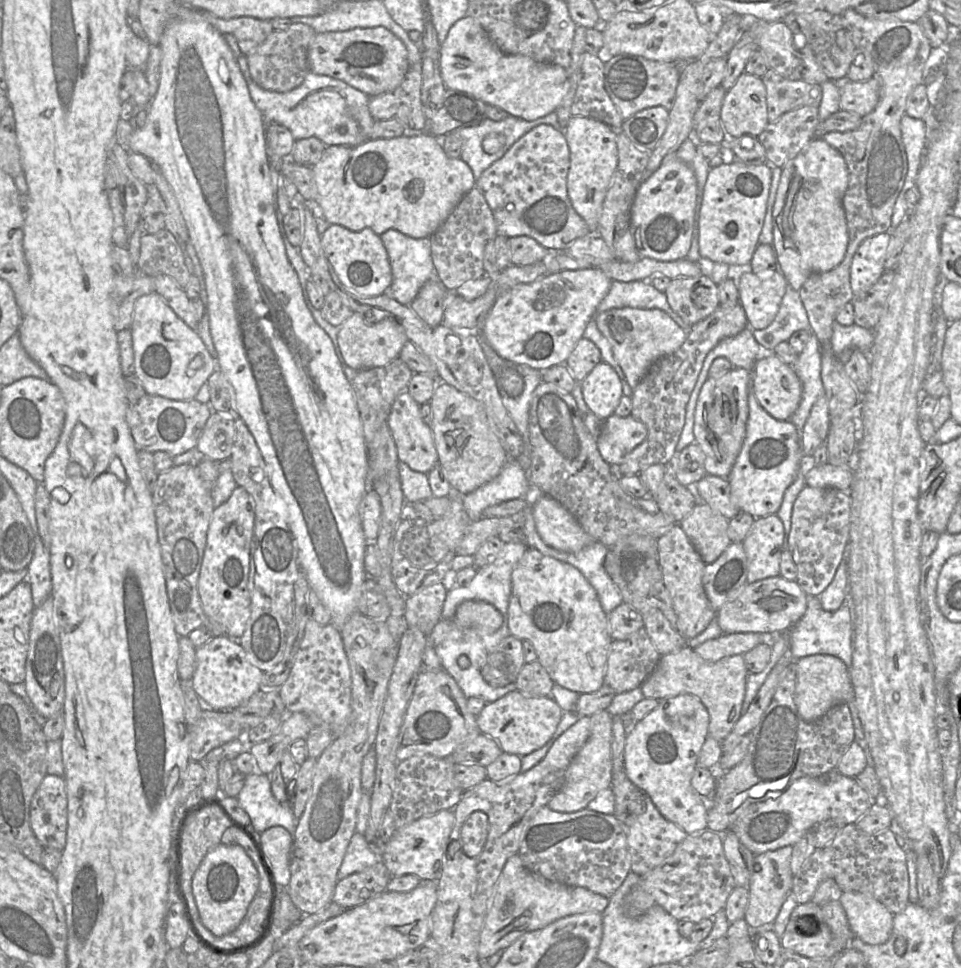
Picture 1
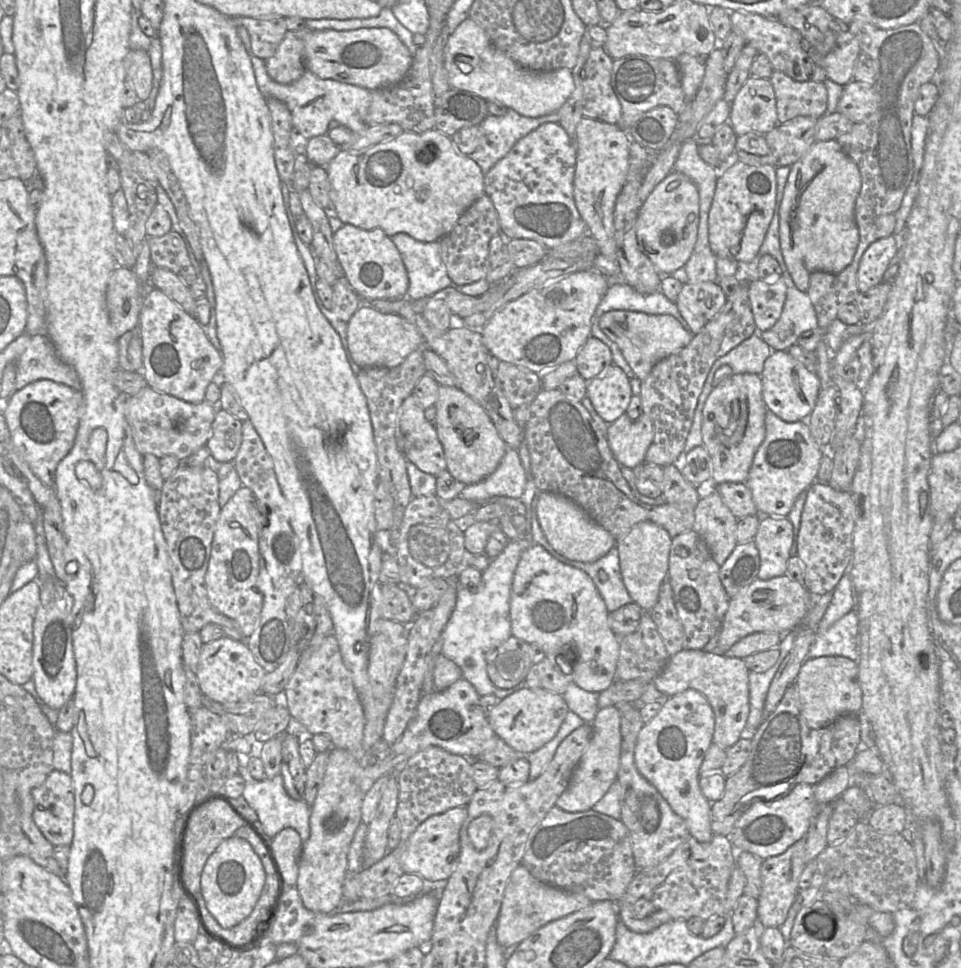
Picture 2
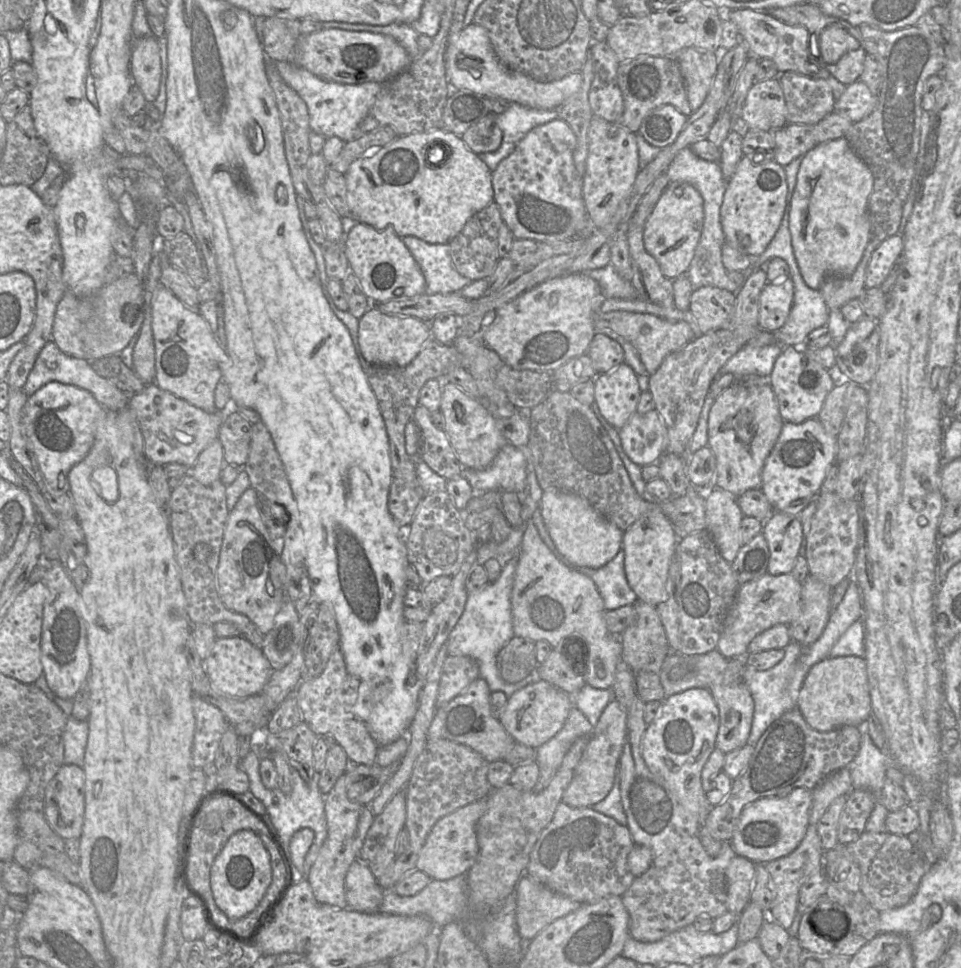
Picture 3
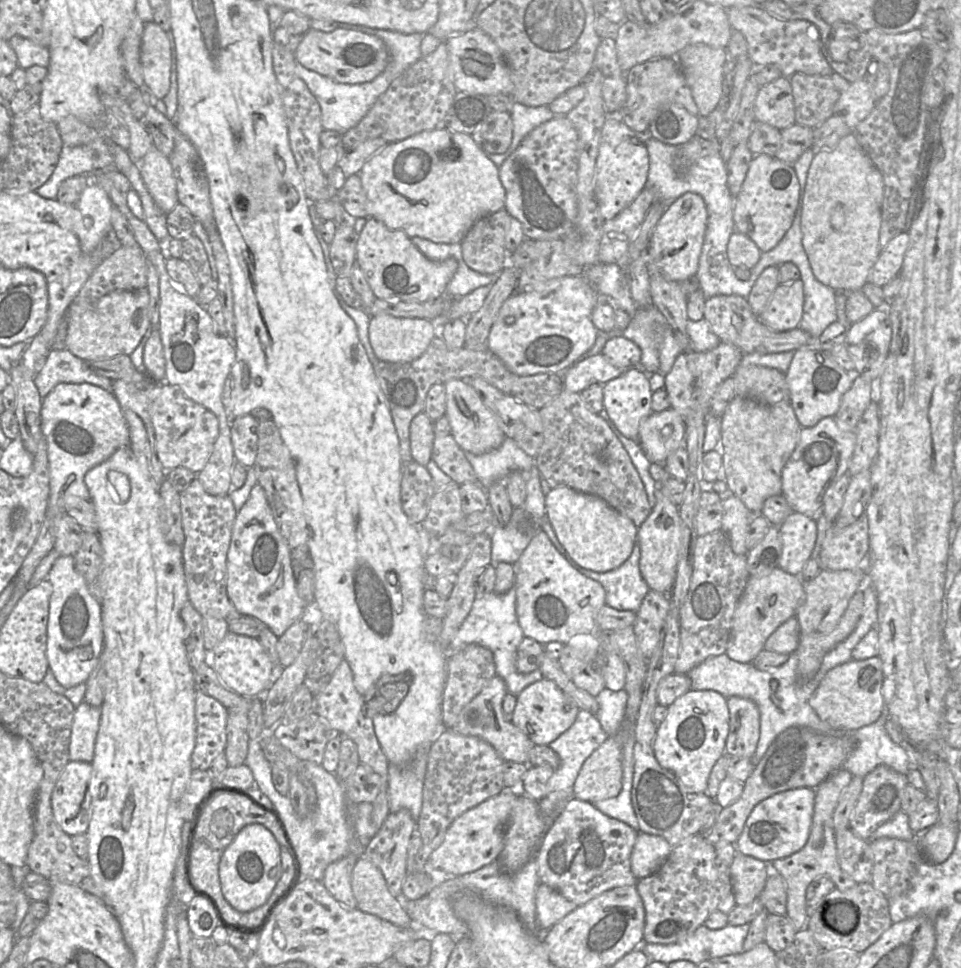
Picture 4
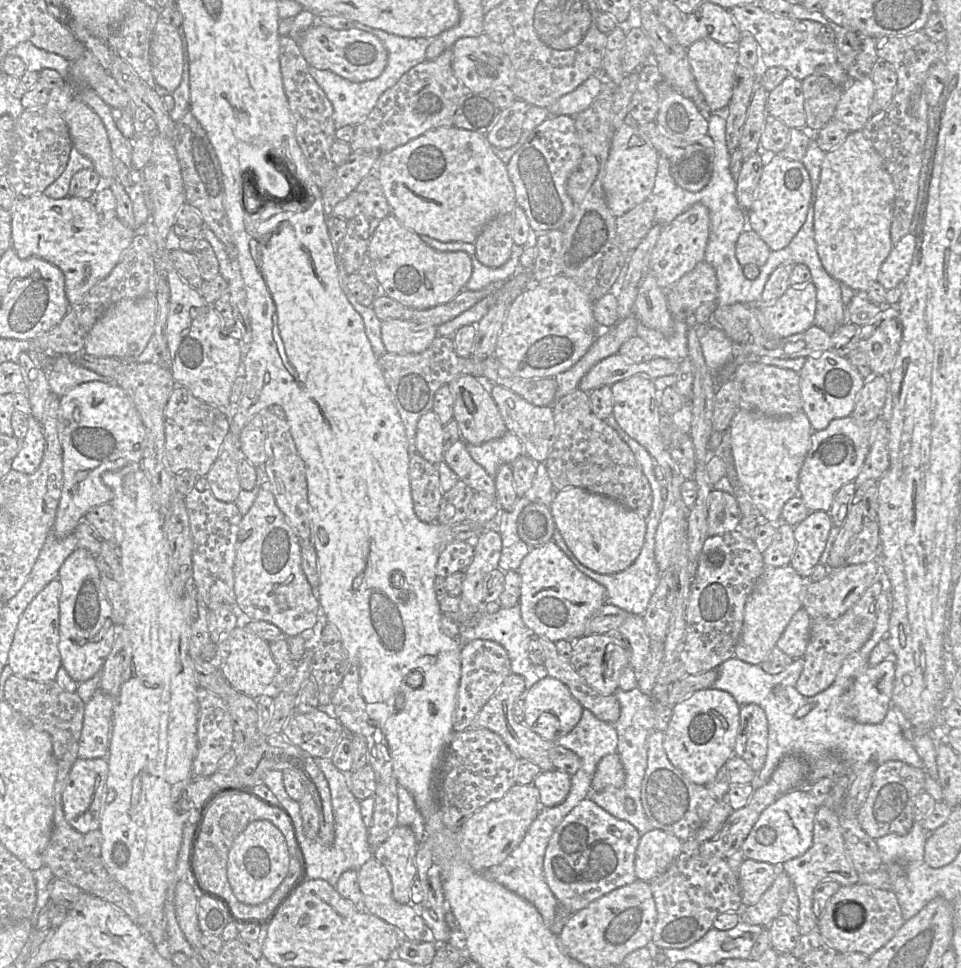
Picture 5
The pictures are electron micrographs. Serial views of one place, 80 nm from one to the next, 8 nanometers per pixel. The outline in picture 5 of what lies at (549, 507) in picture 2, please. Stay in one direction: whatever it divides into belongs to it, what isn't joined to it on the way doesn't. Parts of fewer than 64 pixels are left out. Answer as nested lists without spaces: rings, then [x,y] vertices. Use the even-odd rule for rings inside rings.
[[[573,487],[555,493],[550,510],[556,529],[581,564],[600,574],[627,569],[639,556],[646,538],[647,519],[616,500]]]

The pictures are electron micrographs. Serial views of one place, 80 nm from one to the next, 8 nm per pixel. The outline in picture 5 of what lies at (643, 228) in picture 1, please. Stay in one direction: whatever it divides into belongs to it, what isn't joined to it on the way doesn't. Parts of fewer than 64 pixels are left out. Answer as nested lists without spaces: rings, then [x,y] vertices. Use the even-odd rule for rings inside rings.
[[[694,204],[670,224],[662,228],[652,251],[649,266],[649,273],[654,276],[657,285],[661,289],[667,288],[680,280],[699,262],[704,260],[709,232],[710,215],[708,209],[702,204]]]

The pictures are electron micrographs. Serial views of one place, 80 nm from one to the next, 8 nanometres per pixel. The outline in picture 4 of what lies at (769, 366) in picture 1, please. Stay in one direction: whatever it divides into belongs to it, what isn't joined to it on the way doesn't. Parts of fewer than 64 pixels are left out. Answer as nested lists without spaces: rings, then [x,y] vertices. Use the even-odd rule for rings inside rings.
[[[801,347],[795,351],[790,366],[784,372],[789,388],[788,403],[802,427],[815,426],[826,417],[833,417],[843,394],[850,389],[858,373],[846,371],[829,353],[815,348]]]

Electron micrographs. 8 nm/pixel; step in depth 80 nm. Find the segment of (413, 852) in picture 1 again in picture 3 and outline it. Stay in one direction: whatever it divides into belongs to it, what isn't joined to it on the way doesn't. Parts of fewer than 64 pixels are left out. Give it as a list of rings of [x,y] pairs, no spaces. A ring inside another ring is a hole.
[[[479,799],[439,819],[420,851],[416,870],[426,873],[432,880],[448,880],[465,874],[474,864],[479,852],[476,824],[486,808],[486,799]]]

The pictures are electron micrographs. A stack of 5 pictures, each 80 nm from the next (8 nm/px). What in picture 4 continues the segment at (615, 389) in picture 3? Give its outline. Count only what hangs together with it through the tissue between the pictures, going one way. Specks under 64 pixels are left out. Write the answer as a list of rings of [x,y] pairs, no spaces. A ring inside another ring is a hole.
[[[629,367],[619,377],[603,384],[604,412],[624,436],[638,441],[641,421],[654,413],[651,408],[652,393],[649,374],[639,367]]]

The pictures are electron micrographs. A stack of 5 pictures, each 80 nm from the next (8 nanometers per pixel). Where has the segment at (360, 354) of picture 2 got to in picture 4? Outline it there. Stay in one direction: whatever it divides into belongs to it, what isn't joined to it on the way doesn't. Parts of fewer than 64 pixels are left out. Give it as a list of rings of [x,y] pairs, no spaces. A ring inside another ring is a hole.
[[[372,316],[369,341],[379,360],[407,363],[419,358],[437,336],[437,324],[420,318]]]

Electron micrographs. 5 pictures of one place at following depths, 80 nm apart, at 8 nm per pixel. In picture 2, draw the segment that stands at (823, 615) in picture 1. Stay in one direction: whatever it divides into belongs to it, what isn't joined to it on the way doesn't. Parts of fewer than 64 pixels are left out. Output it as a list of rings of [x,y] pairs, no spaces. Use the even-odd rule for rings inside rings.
[[[850,611],[828,629],[817,627],[807,656],[843,656],[858,661],[858,616],[855,611]]]

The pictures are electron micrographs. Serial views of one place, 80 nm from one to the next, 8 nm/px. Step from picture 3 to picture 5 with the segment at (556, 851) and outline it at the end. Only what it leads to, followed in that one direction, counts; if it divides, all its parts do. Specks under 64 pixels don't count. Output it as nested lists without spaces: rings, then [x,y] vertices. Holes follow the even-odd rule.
[[[590,799],[580,801],[555,828],[544,855],[544,877],[557,901],[573,914],[609,892],[634,882],[635,854],[640,837],[635,827],[613,817]]]

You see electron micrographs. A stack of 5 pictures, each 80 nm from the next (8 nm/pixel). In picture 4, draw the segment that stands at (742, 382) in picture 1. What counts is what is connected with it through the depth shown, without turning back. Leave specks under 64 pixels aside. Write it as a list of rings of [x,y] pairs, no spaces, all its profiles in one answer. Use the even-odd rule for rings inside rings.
[[[736,397],[719,418],[723,476],[728,489],[754,514],[760,514],[765,500],[781,495],[782,470],[791,457],[802,426],[788,402],[765,405]]]

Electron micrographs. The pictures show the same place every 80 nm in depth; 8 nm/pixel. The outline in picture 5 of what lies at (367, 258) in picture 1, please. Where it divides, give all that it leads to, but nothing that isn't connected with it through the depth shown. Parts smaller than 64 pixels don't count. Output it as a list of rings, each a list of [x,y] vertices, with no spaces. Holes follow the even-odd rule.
[[[393,215],[379,221],[371,234],[367,256],[374,265],[381,293],[415,309],[428,309],[450,302],[465,289],[473,270],[471,257],[466,252],[441,252],[430,247],[420,235],[404,227]]]

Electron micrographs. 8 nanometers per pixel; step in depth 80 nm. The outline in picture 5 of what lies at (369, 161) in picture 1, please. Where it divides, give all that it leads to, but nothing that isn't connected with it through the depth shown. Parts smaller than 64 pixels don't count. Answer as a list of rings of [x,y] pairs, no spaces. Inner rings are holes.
[[[455,126],[431,129],[408,143],[382,154],[373,168],[373,173],[370,173],[370,175],[374,175],[379,179],[384,195],[391,208],[391,215],[393,215],[404,227],[418,235],[429,236],[441,242],[459,241],[474,243],[488,222],[498,216],[512,213],[517,206],[515,189],[509,178],[507,165],[495,155],[494,148],[488,142],[486,135],[460,129]]]

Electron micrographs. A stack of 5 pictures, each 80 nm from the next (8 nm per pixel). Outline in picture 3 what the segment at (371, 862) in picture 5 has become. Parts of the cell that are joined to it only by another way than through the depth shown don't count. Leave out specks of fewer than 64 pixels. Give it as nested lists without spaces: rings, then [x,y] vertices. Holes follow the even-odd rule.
[[[356,859],[351,864],[345,880],[345,897],[349,909],[379,913],[385,892],[363,860]]]

